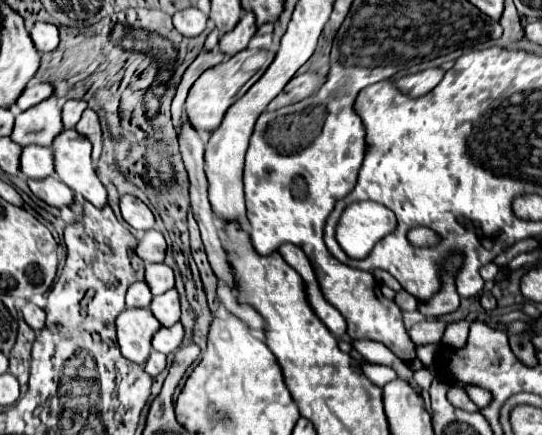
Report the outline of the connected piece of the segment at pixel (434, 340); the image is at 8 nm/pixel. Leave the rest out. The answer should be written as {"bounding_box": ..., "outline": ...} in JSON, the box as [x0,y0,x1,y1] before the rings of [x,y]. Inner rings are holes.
{"bounding_box":[409,321,445,345],"outline":[[[421,321],[411,327],[409,335],[417,345],[439,345],[445,331],[445,323],[441,321]]]}

